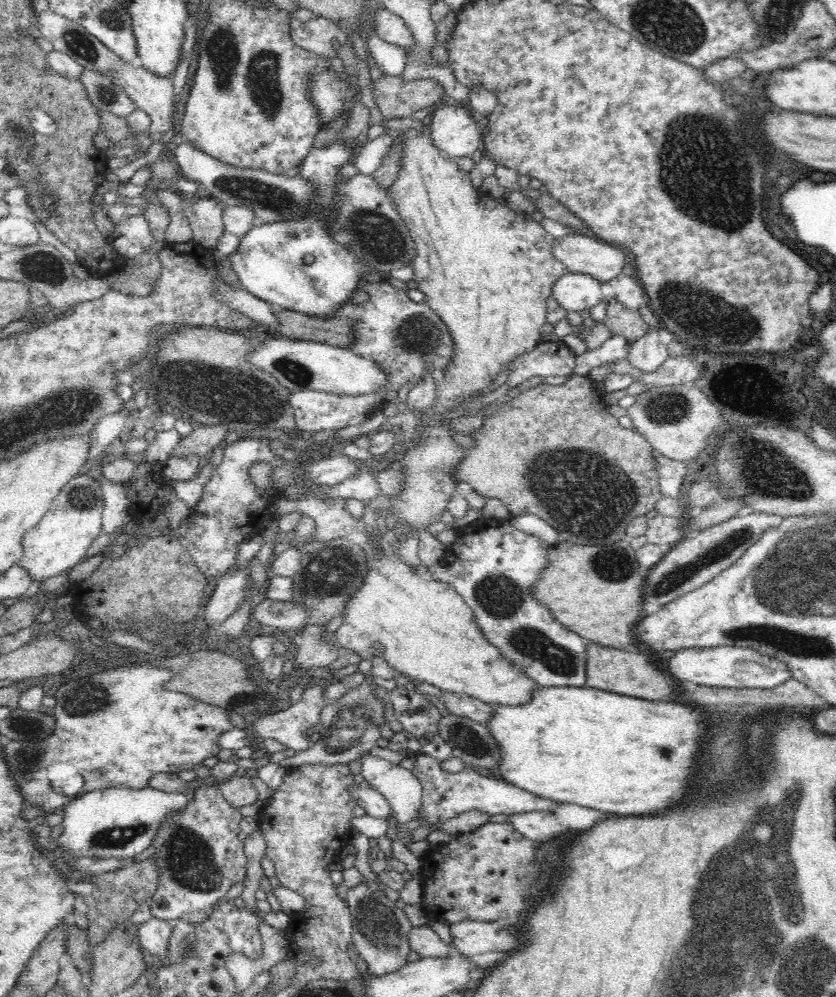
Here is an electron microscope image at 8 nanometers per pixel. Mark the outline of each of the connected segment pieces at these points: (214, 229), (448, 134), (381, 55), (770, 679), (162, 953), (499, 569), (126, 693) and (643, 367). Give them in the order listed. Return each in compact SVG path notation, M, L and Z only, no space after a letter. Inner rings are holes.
M213 197L196 198L196 202L185 208L185 217L190 223L194 244L206 249L216 248L218 239L225 231L223 210Z
M442 102L432 111L434 116L429 127L434 145L451 159L472 157L480 146L483 127L474 121L470 108Z
M372 30L361 32L362 38L365 37L365 43L368 45L370 63L372 64L375 74L386 76L401 76L407 64L406 51L402 46L389 44L381 40Z
M741 646L680 648L669 658L666 671L678 682L689 681L718 688L770 689L784 684L793 677L785 662Z
M152 917L148 922L136 925L137 939L141 948L147 949L152 955L159 957L162 964L168 964L170 950L171 927L166 920Z
M482 518L461 528L458 540L449 544L438 564L428 567L429 578L452 585L473 610L475 623L486 640L512 664L519 666L528 678L540 687L586 687L586 645L588 641L562 626L549 608L540 604L531 593L531 586L540 578L547 565L548 543L514 528L511 523L495 518Z
M152 662L132 668L116 668L108 672L99 671L83 678L70 680L54 694L55 727L53 733L42 741L28 742L11 740L3 746L3 757L10 776L22 793L25 804L34 804L44 814L53 812L74 800L77 795L66 796L54 791L48 776L48 768L54 762L72 762L78 774L84 778L84 788L79 794L109 788L130 788L140 790L148 787L151 776L158 773L178 773L192 769L206 758L217 755L222 748L217 740L220 734L234 728L226 710L219 706L200 702L187 694L164 689L164 684L174 678L169 668L162 668Z
M652 327L635 341L631 341L629 350L630 363L634 369L644 373L654 372L667 358L670 358L668 343L663 336L663 331Z

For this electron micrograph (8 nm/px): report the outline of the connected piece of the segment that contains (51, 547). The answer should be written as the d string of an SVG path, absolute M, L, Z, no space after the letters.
M87 475L75 477L60 490L50 510L25 536L23 553L17 564L27 570L32 580L45 580L58 576L76 566L91 544L103 534L103 490L98 482Z

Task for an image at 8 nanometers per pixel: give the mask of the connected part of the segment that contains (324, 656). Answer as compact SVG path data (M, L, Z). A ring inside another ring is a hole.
M306 624L300 638L297 640L293 670L306 672L310 668L322 668L332 664L343 653L343 648L337 644L334 636L325 642L322 624Z

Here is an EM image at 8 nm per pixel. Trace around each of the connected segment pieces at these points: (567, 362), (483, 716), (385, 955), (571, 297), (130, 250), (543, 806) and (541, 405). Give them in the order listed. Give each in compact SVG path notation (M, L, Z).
M541 340L530 352L513 358L504 369L510 372L506 383L512 388L532 376L568 376L575 366L576 355L562 340Z
M441 691L435 698L442 702L450 714L470 718L476 722L488 722L493 715L494 703L485 703L464 693Z
M365 882L350 888L346 894L347 906L352 915L352 934L354 951L357 957L366 961L367 975L382 976L398 970L406 963L412 951L408 936L412 923L408 921L403 910L396 908L392 897L385 889L374 887Z
M563 274L553 285L551 295L556 299L559 306L565 308L567 312L582 312L582 310L589 310L596 304L604 301L604 295L600 285L602 282L592 278L588 274Z
M143 214L126 217L120 226L116 226L110 236L112 246L126 258L136 258L144 254L156 242L150 233L149 222Z
M417 754L413 756L415 761L412 772L421 782L423 788L422 806L418 811L418 820L423 820L423 825L436 824L450 820L454 816L460 816L470 810L479 810L486 814L520 814L534 811L551 811L558 802L548 798L540 798L535 794L522 790L514 784L508 784L503 780L497 780L484 776L472 769L466 769L452 773L444 771L440 767L440 760L431 756Z
M573 375L563 384L550 385L541 383L528 388L528 390L518 393L502 408L495 410L493 415L484 418L484 425L476 432L470 433L474 444L465 450L465 457L454 470L456 481L467 482L480 496L487 498L498 498L502 500L513 515L534 514L540 517L556 532L560 534L560 541L567 541L573 544L586 546L606 544L614 545L618 540L625 540L626 527L630 521L637 516L645 515L650 510L655 509L655 502L664 497L660 492L658 484L658 473L656 473L656 458L652 458L652 445L646 441L637 431L628 430L619 424L619 420L614 418L604 402L605 390L596 388L596 383L589 376Z

